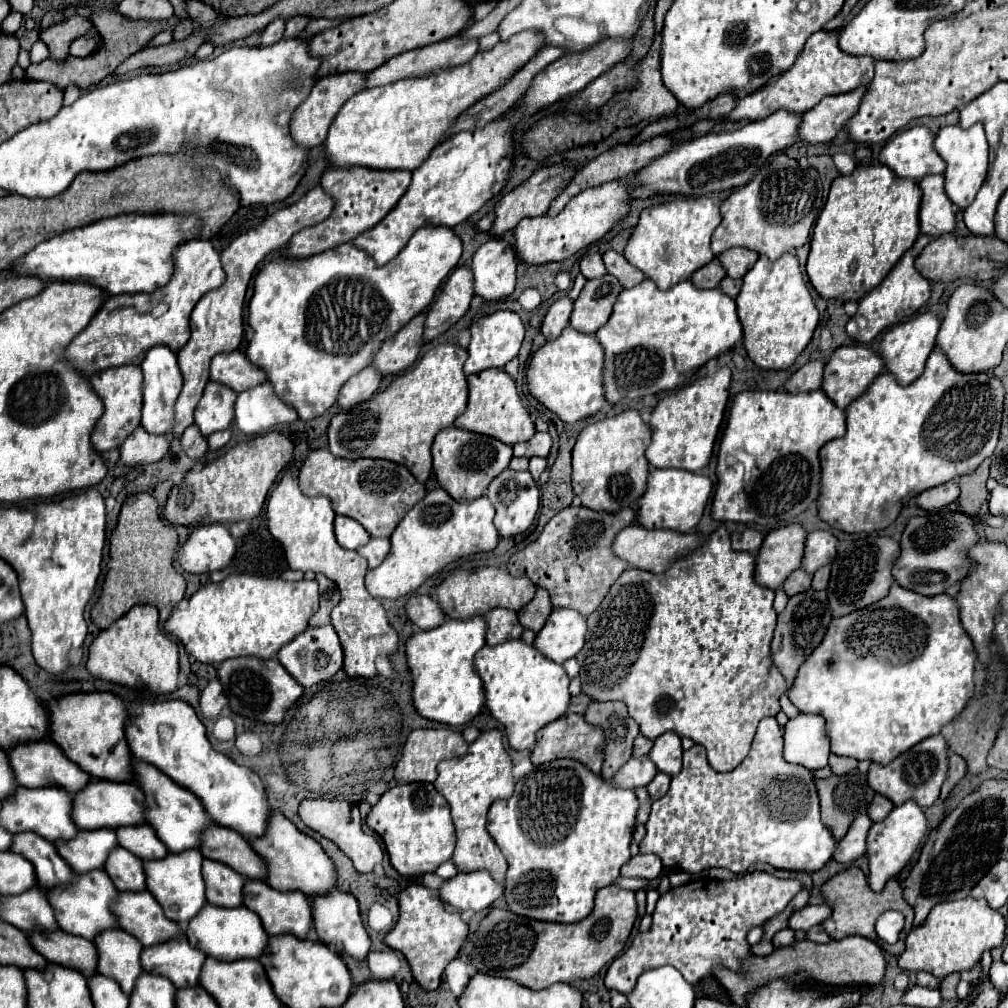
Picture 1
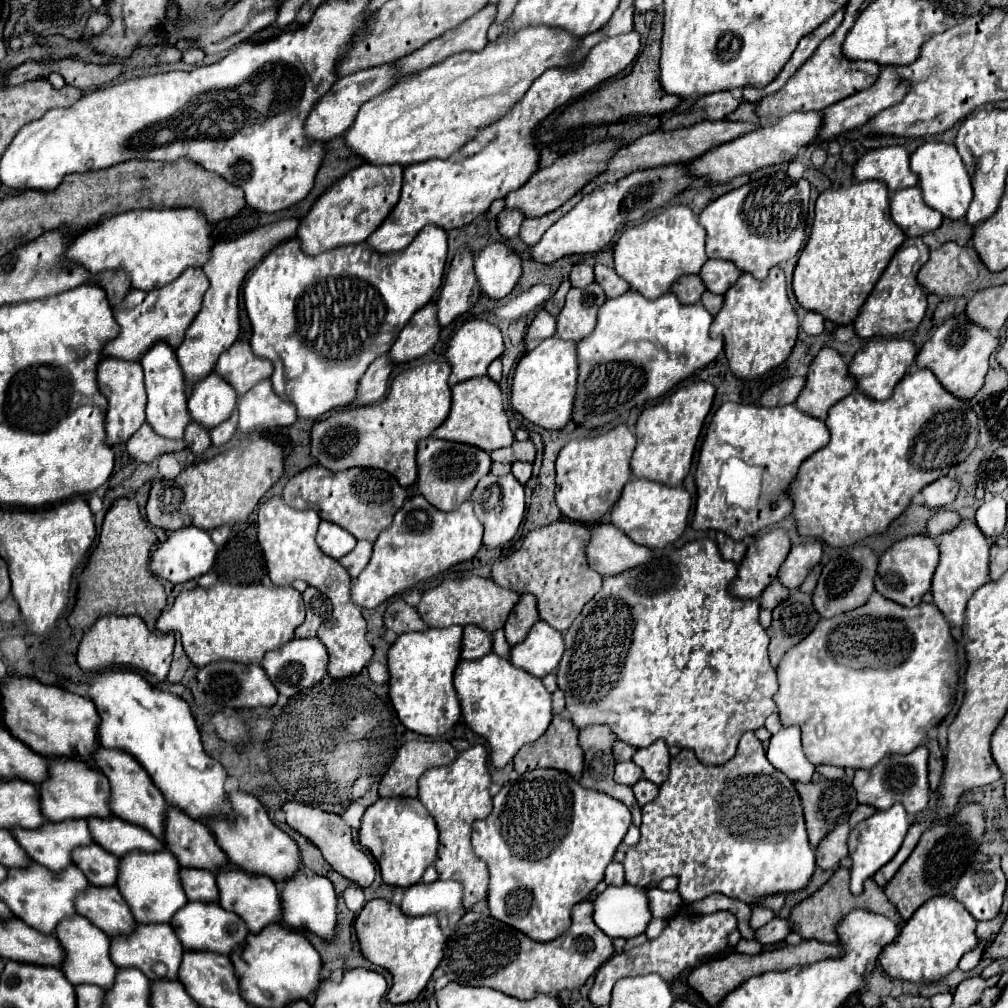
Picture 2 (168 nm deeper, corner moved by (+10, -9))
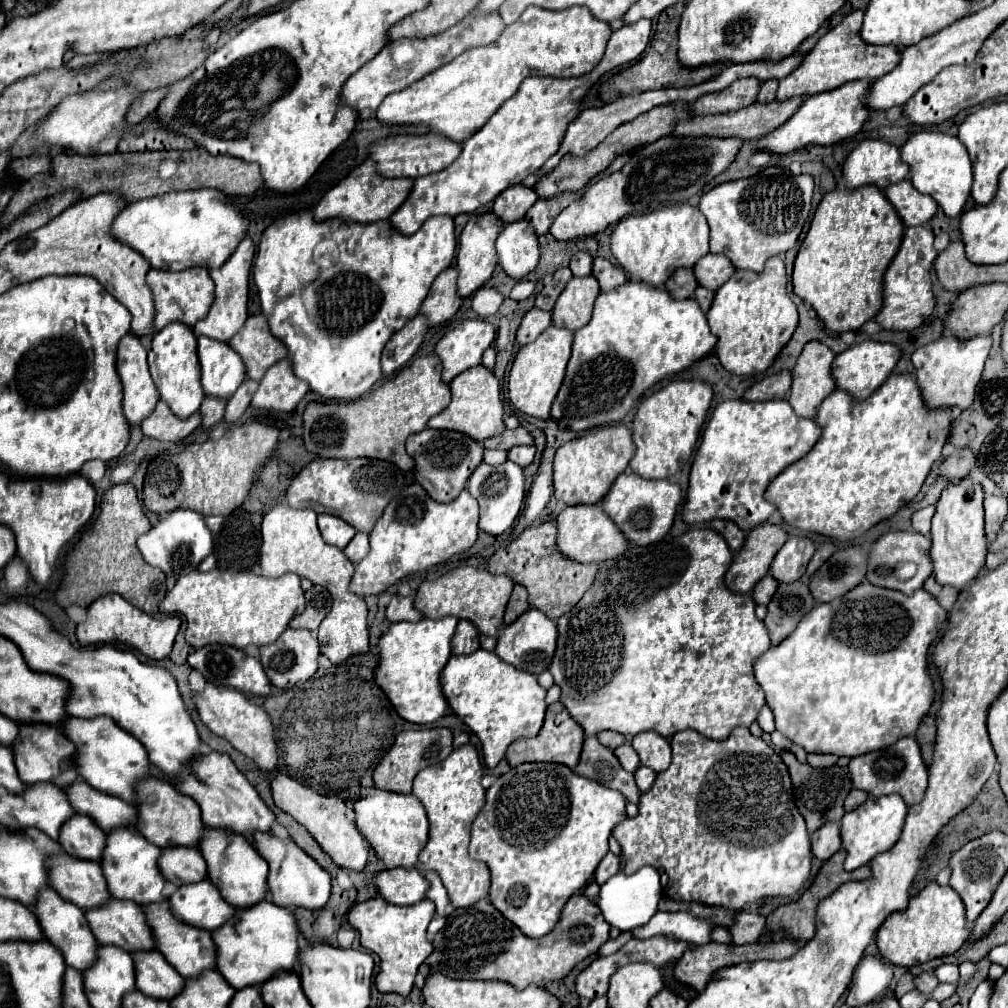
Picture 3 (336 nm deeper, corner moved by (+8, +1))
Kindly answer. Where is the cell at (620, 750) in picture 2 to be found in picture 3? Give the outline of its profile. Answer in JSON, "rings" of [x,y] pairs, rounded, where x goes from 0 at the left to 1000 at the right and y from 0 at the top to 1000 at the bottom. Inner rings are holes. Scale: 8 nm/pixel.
{"rings":[[[595,726],[593,728],[593,734],[595,734],[597,740],[609,744],[609,742],[613,742],[619,736],[619,730],[617,728],[611,728],[611,726]]]}

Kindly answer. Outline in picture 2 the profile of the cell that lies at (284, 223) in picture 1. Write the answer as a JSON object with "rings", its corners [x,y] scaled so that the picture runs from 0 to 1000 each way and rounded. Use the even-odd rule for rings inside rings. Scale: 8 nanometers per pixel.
{"rings":[[[282,216],[278,220],[270,220],[264,222],[248,232],[242,232],[234,238],[228,240],[218,240],[210,246],[210,252],[206,256],[206,260],[200,264],[204,276],[208,278],[208,286],[202,294],[200,306],[194,312],[194,315],[190,317],[179,345],[175,347],[177,353],[177,361],[181,365],[183,371],[183,379],[185,379],[185,393],[190,393],[192,381],[202,377],[202,373],[206,373],[212,367],[212,361],[216,357],[216,353],[226,347],[238,329],[238,319],[236,319],[236,290],[238,290],[238,282],[244,276],[246,268],[252,266],[270,246],[274,246],[276,242],[288,238],[294,234],[298,224],[296,216]]]}

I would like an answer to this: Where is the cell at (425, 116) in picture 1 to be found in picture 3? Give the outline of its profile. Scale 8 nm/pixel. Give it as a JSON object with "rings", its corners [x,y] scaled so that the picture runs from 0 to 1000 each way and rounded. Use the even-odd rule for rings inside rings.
{"rings":[[[526,6],[510,24],[502,26],[490,44],[466,48],[409,85],[385,93],[373,115],[377,121],[385,123],[423,123],[429,131],[460,141],[474,131],[474,127],[478,127],[506,95],[512,93],[520,77],[567,77],[585,71],[597,60],[605,34],[605,24],[589,18],[579,6],[556,12]]]}

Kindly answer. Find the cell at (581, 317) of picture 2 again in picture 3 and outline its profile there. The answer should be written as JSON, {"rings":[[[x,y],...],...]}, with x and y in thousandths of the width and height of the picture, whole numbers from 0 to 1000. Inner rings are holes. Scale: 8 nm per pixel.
{"rings":[[[589,274],[567,276],[548,308],[548,321],[554,325],[563,325],[565,329],[575,327],[585,319],[587,302],[593,292],[595,284]]]}

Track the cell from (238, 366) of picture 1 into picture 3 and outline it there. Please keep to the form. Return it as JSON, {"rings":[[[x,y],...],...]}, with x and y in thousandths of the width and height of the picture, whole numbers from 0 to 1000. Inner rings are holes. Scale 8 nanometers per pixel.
{"rings":[[[262,312],[248,313],[226,341],[240,353],[244,371],[252,377],[258,377],[270,361],[286,353],[286,345],[268,331]]]}

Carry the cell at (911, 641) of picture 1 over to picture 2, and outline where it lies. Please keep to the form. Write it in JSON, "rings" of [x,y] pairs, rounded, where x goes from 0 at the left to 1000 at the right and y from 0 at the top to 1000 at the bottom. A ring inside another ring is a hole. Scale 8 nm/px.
{"rings":[[[867,587],[867,591],[853,603],[827,611],[827,613],[815,613],[813,619],[810,619],[808,627],[804,627],[794,639],[790,639],[790,643],[786,643],[786,647],[782,647],[782,651],[778,651],[778,657],[774,657],[772,667],[772,679],[774,685],[768,690],[768,696],[772,698],[772,708],[774,708],[774,716],[776,720],[786,720],[792,718],[796,722],[796,742],[800,752],[806,758],[821,758],[821,760],[845,760],[845,762],[867,762],[877,750],[887,750],[887,748],[901,748],[907,742],[911,742],[917,734],[921,724],[929,722],[937,710],[942,706],[942,696],[944,696],[944,687],[950,681],[950,651],[948,651],[948,637],[942,629],[942,619],[937,615],[935,607],[927,601],[927,599],[911,599],[907,603],[897,603],[877,591],[873,591],[871,587]]]}

